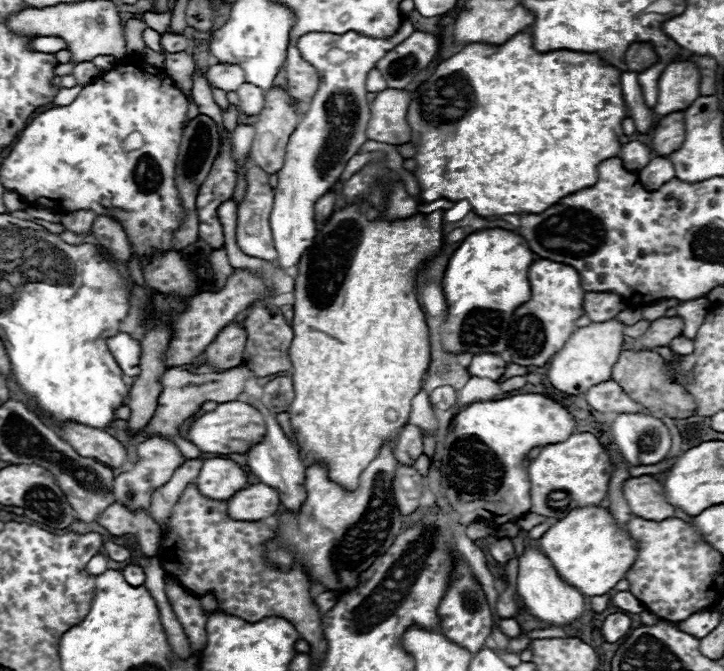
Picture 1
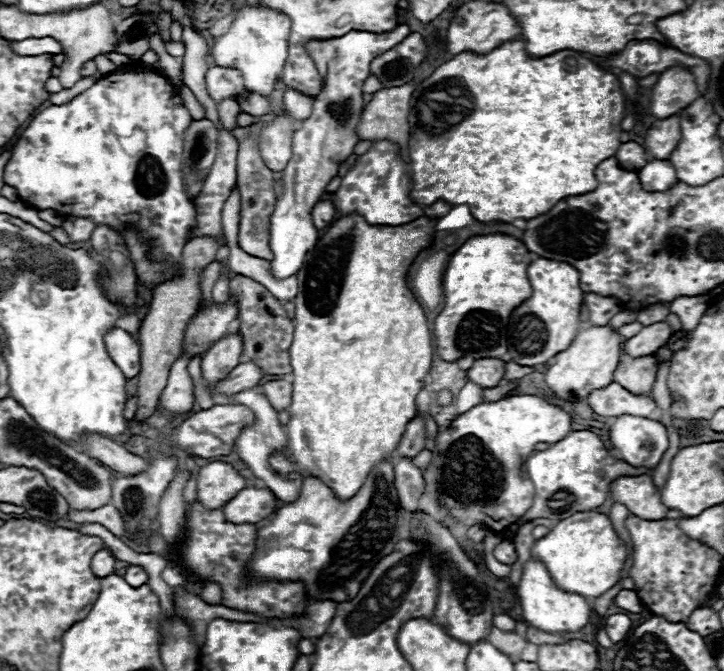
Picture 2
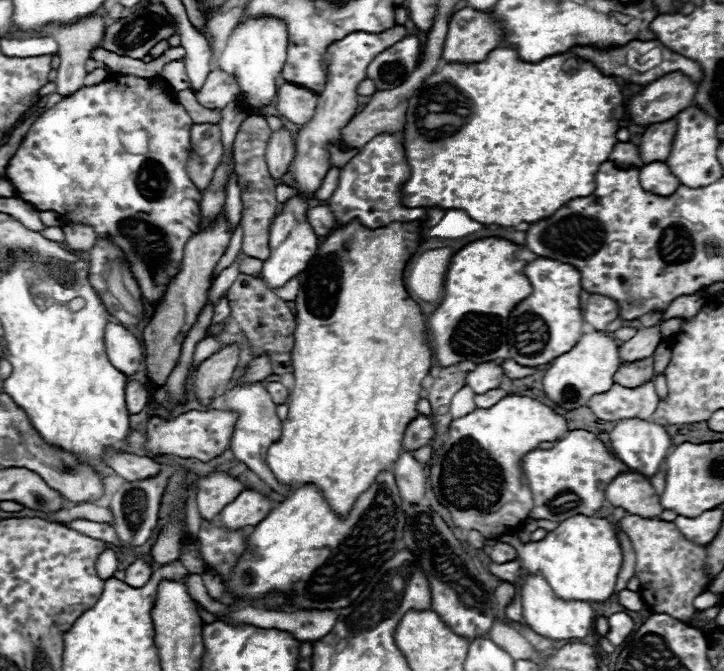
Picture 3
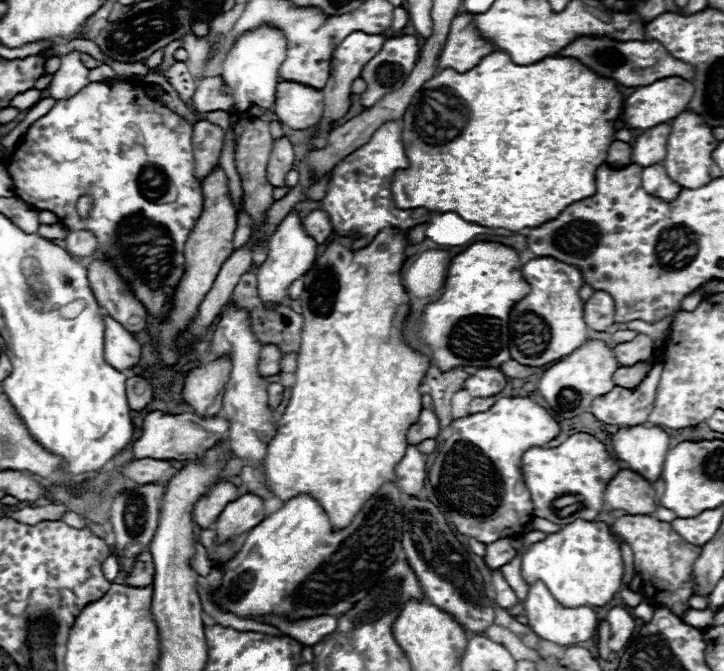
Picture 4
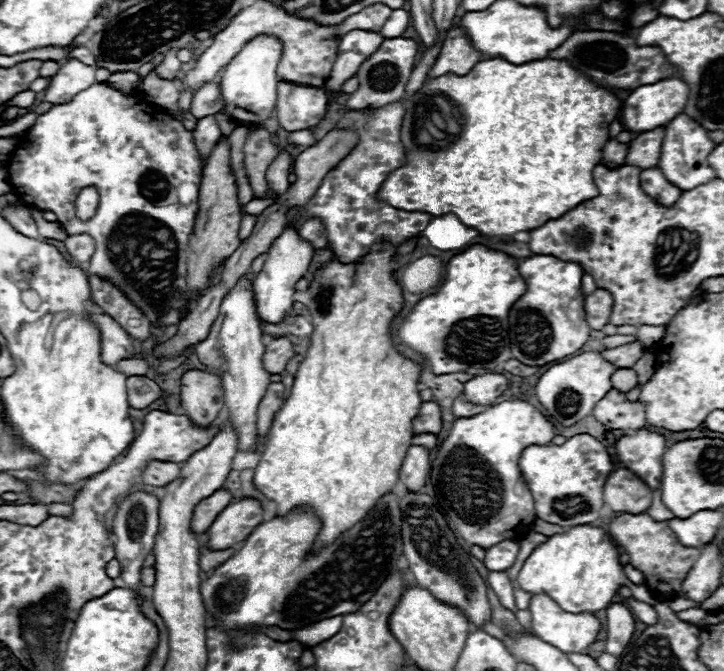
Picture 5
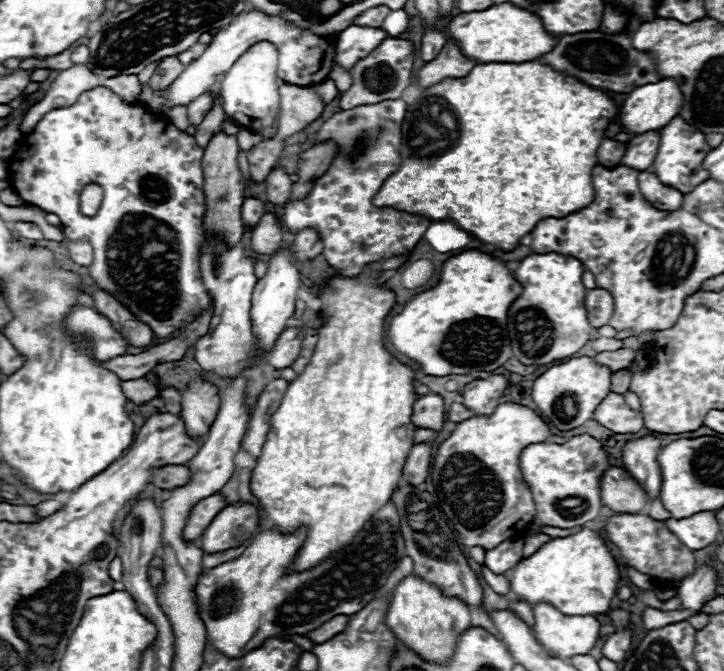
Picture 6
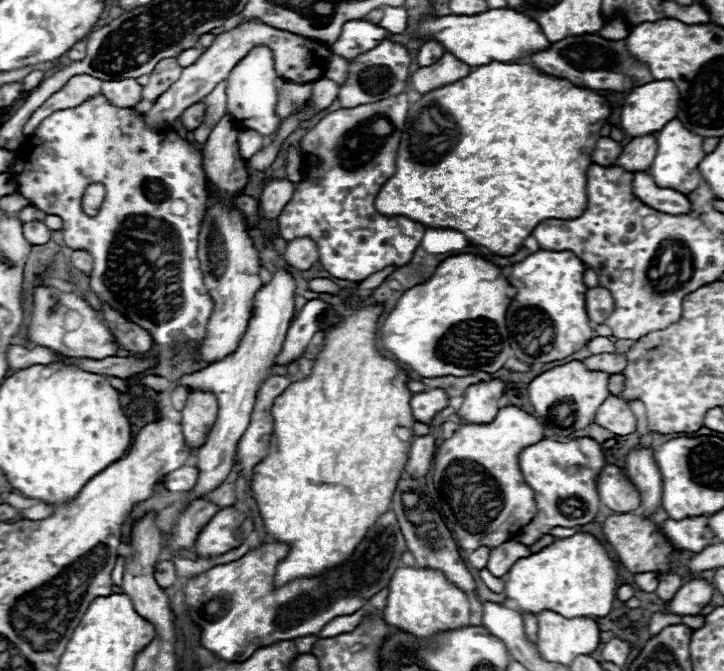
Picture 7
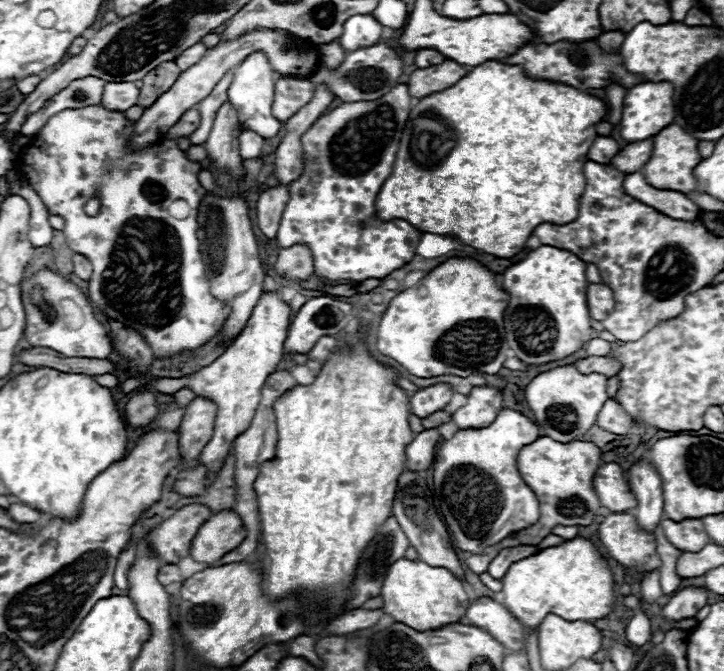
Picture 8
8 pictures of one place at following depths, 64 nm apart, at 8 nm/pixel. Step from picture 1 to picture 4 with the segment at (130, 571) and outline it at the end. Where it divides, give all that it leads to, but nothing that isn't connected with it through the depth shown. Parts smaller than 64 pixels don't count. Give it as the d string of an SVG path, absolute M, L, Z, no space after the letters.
M142 552L142 556L138 556L138 560L134 562L132 572L126 576L126 584L136 586L136 588L144 588L144 586L152 584L152 580L154 580L152 556L150 556L150 552Z

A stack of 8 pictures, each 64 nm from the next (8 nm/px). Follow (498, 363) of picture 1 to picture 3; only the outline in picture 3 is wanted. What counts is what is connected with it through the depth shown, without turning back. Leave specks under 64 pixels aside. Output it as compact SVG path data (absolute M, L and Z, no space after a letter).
M478 364L472 372L468 372L466 384L476 394L484 394L488 390L498 388L502 378L504 378L504 370L500 364Z

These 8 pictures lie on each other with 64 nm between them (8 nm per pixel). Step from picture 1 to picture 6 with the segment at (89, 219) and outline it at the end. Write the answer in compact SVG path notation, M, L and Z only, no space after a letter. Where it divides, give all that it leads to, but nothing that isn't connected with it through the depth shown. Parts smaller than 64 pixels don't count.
M76 240L76 242L68 242L68 254L72 258L72 262L80 264L80 266L90 266L92 264L92 246L88 240Z

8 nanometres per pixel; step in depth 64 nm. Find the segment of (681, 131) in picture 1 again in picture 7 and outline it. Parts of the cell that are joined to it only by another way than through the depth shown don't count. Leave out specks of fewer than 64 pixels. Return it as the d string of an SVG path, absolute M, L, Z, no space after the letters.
M654 134L632 138L624 146L620 158L616 160L616 166L622 166L630 172L644 172L650 168L652 160L656 156L656 148L658 148L658 142L656 142Z

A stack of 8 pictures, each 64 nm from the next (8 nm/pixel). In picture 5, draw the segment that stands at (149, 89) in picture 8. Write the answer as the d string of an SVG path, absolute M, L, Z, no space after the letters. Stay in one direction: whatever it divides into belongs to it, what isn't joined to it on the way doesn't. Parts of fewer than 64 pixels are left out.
M166 52L162 64L156 66L156 74L158 74L160 78L164 78L164 80L172 80L174 74L176 74L176 70L178 70L180 66L182 66L182 62L176 58L176 52Z

